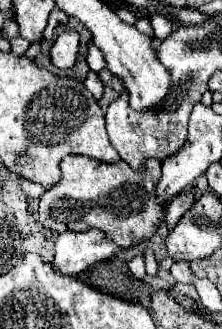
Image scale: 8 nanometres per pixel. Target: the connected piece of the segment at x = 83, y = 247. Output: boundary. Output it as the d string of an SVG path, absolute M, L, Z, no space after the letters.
M87 230L87 232L63 232L55 242L55 258L53 266L63 274L77 276L87 266L109 260L123 252L111 238L105 236L101 230Z

